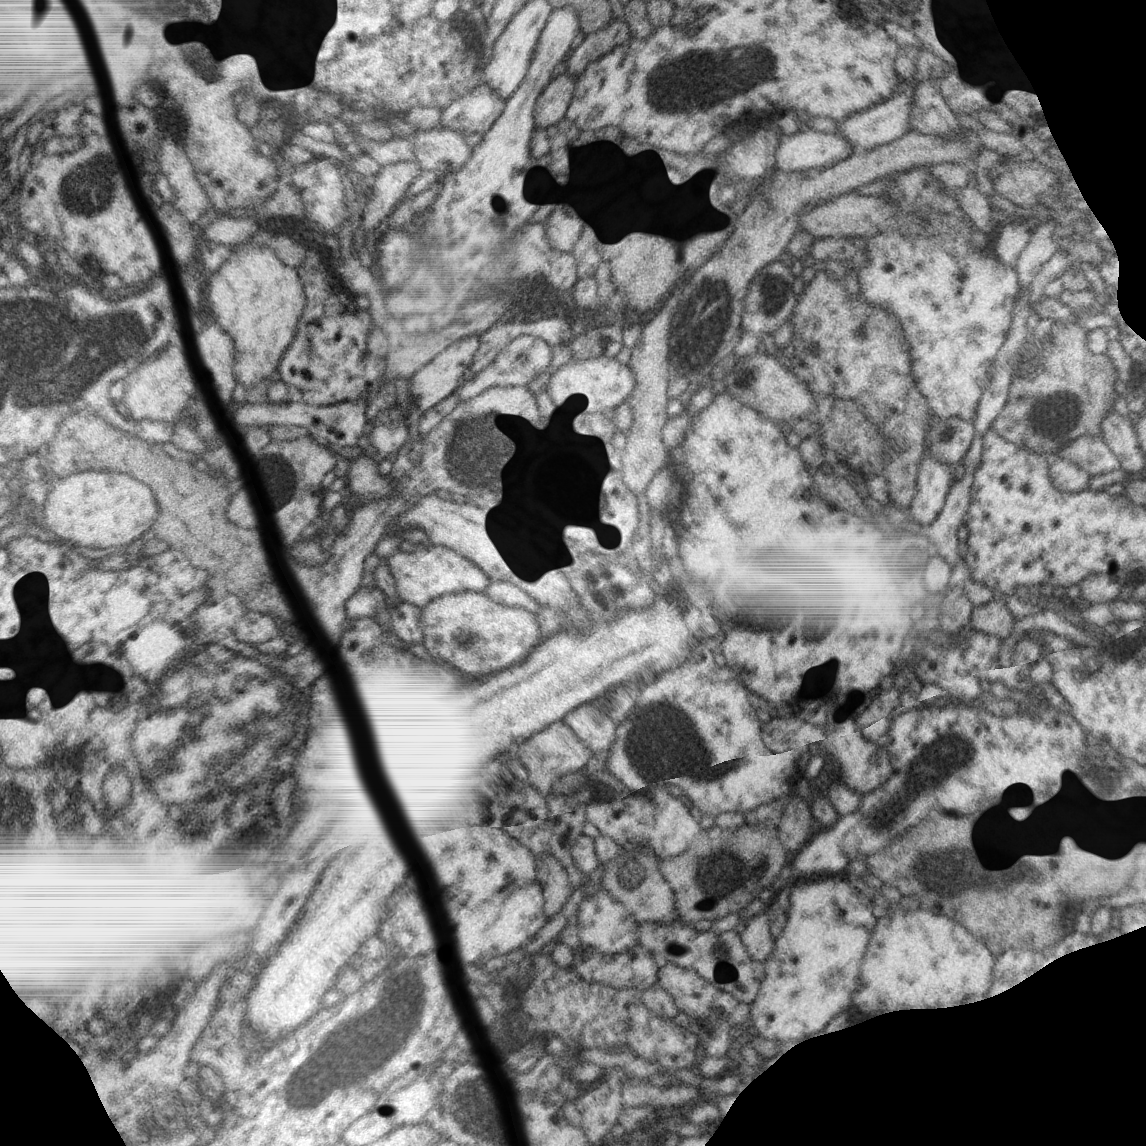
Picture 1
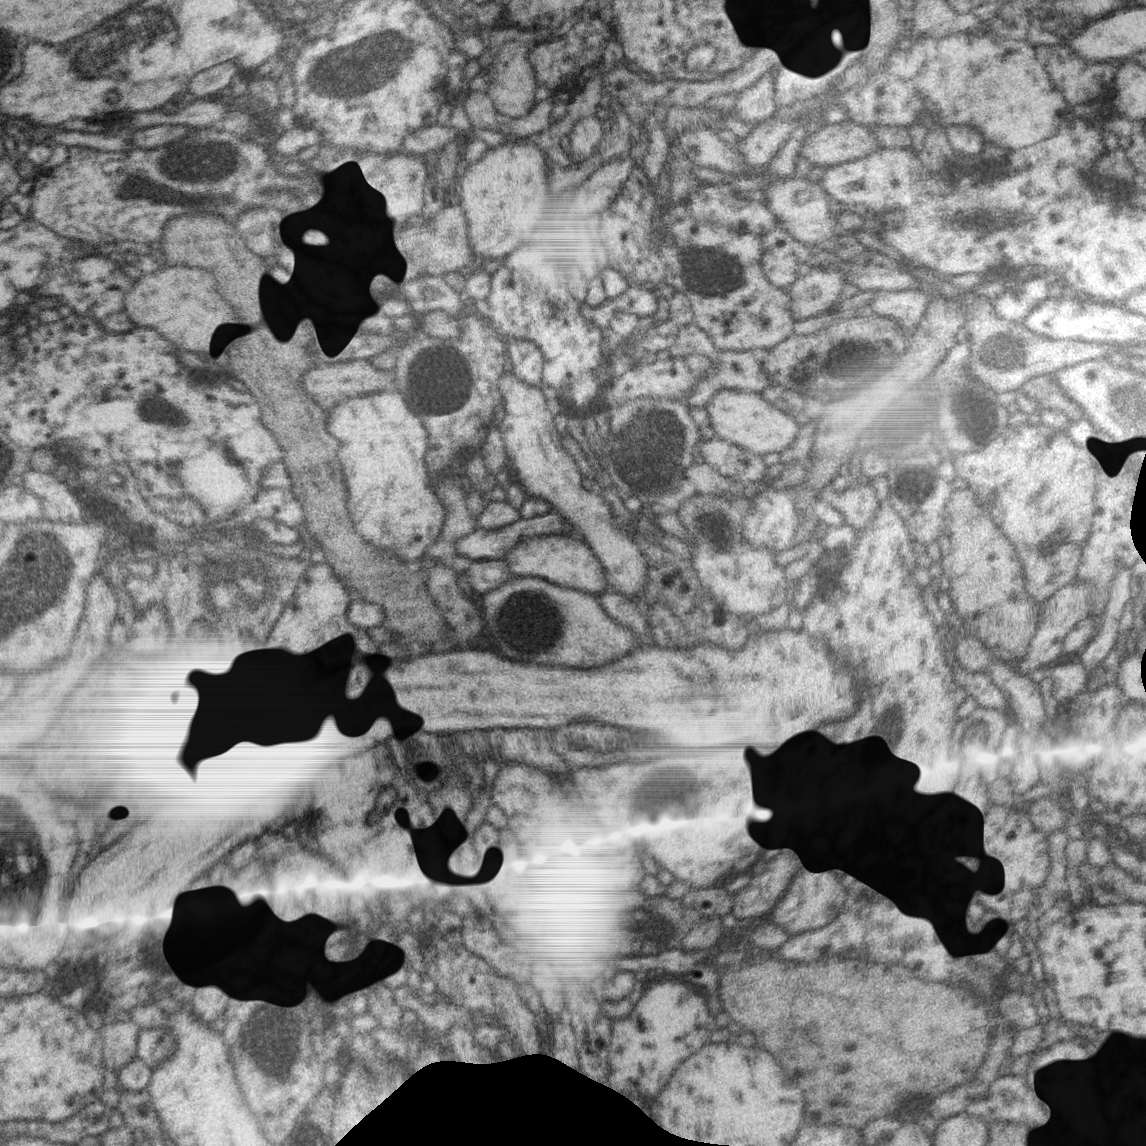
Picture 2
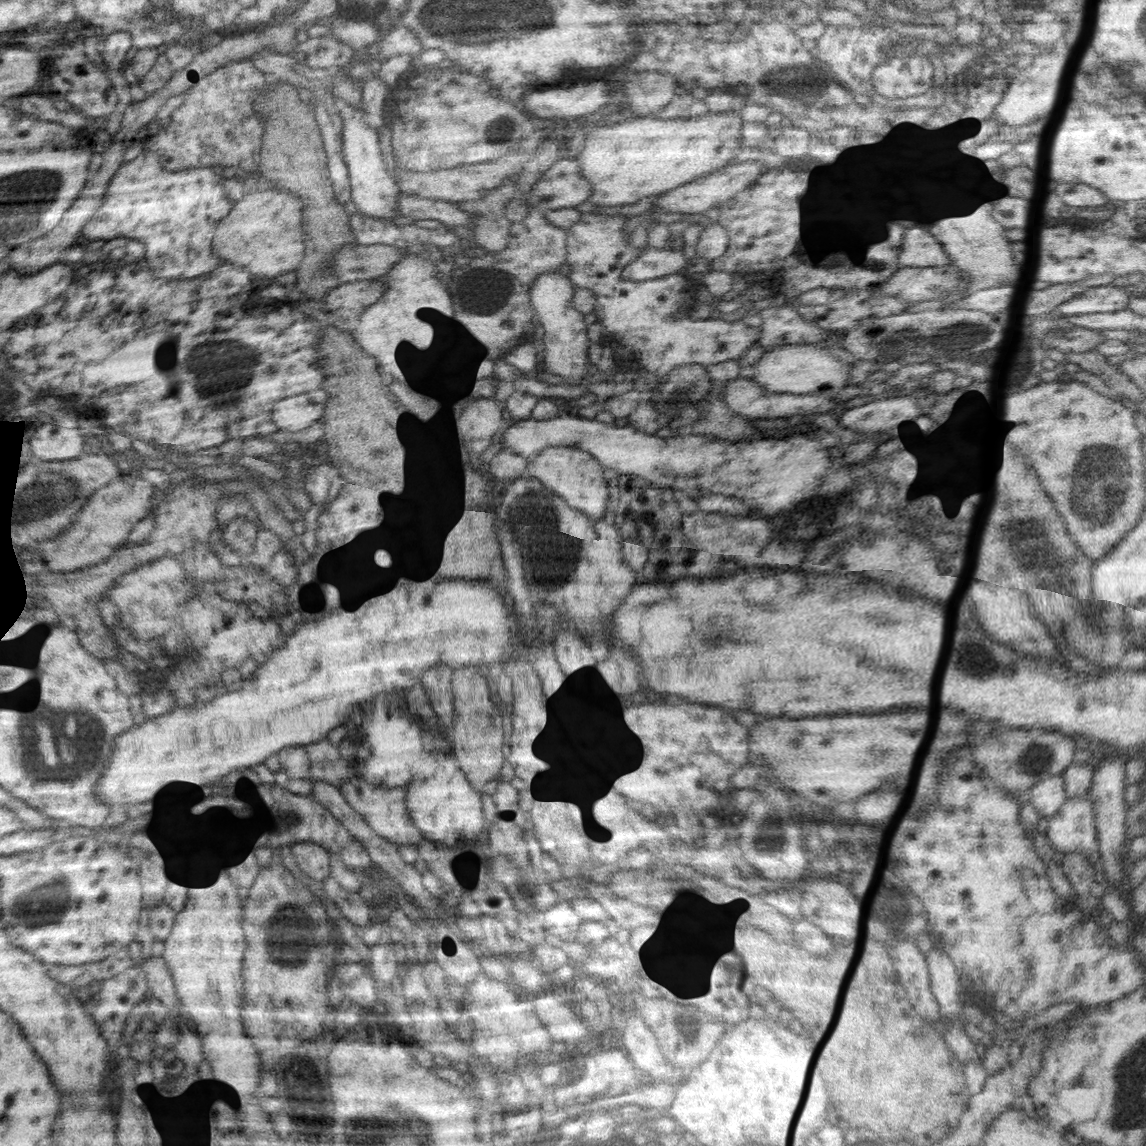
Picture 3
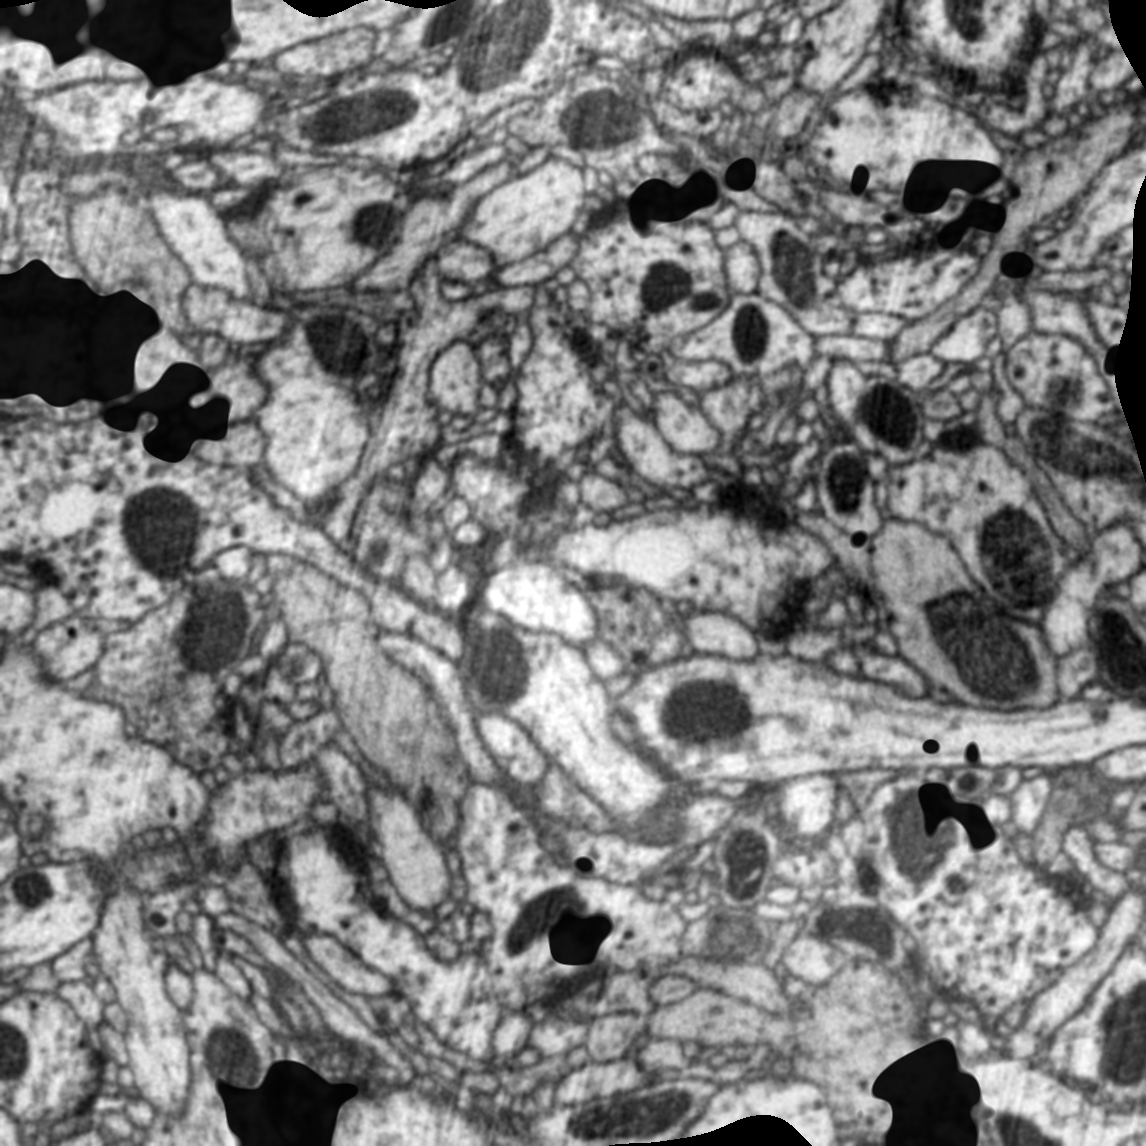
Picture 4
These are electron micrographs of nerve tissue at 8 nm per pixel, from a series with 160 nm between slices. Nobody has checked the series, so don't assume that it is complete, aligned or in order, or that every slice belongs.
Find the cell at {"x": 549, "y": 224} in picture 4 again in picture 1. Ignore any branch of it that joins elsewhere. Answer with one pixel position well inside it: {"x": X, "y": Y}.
{"x": 256, "y": 306}

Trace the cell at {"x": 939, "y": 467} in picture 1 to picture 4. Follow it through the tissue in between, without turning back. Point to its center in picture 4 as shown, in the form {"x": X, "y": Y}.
{"x": 1116, "y": 555}

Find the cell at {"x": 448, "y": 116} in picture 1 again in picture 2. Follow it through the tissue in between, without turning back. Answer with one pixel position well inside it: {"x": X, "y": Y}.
{"x": 755, "y": 105}

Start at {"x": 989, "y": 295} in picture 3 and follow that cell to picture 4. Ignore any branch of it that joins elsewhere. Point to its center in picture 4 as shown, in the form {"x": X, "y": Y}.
{"x": 855, "y": 349}

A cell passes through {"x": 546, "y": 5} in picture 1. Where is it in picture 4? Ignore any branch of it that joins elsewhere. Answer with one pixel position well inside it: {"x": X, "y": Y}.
{"x": 834, "y": 43}

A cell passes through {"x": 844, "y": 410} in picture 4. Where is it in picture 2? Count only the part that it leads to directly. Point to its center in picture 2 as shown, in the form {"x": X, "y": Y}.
{"x": 905, "y": 305}

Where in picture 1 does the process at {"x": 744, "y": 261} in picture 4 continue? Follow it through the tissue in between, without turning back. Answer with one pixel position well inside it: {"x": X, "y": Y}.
{"x": 564, "y": 232}

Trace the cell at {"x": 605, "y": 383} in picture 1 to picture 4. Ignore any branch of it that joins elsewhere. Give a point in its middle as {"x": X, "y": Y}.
{"x": 687, "y": 428}

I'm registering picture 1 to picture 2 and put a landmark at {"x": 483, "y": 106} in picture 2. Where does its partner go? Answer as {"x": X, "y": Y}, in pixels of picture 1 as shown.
{"x": 204, "y": 194}

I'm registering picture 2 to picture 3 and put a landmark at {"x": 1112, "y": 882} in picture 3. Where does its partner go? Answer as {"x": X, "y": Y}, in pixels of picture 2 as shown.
{"x": 1094, "y": 804}

